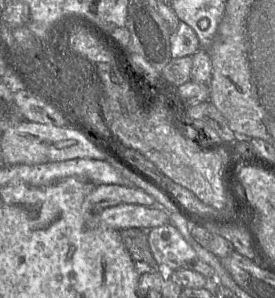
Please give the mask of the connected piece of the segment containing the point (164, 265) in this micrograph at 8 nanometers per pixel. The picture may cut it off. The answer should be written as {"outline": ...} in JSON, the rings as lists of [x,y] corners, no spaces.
{"outline":[[[169,223],[148,230],[147,240],[157,269],[174,272],[198,258],[178,229]]]}

